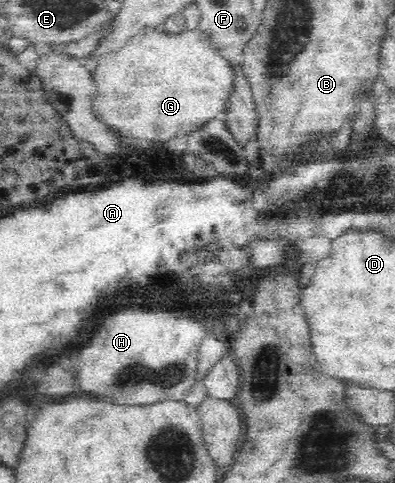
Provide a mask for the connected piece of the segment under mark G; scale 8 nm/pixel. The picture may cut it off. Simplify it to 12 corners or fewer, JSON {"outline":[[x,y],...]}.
{"outline":[[203,32],[134,33],[95,60],[91,113],[169,141],[223,113]]}

